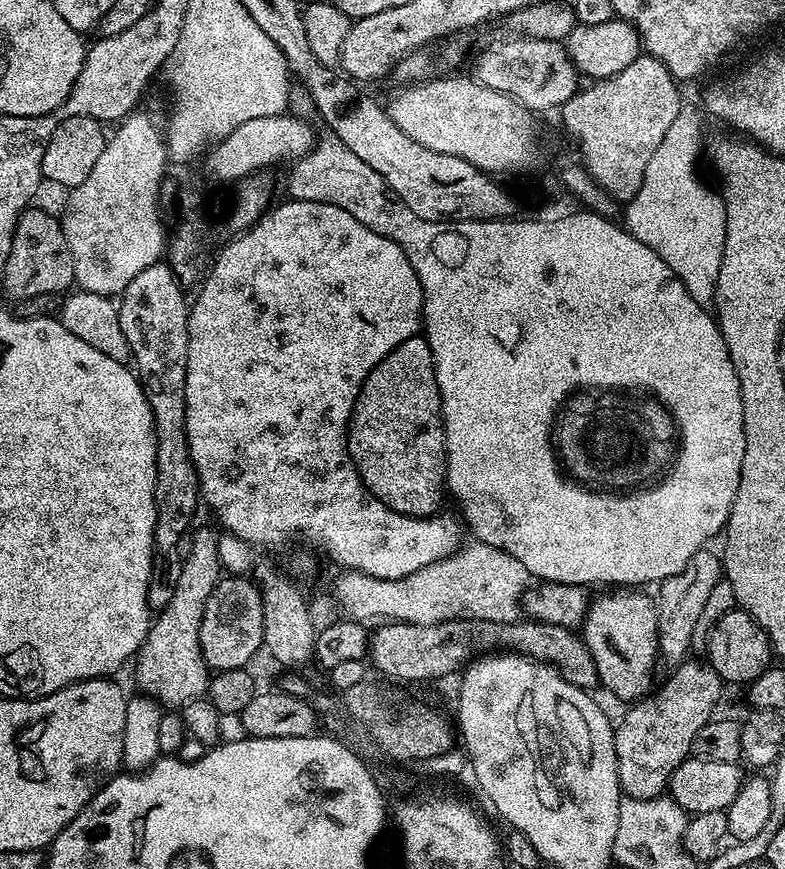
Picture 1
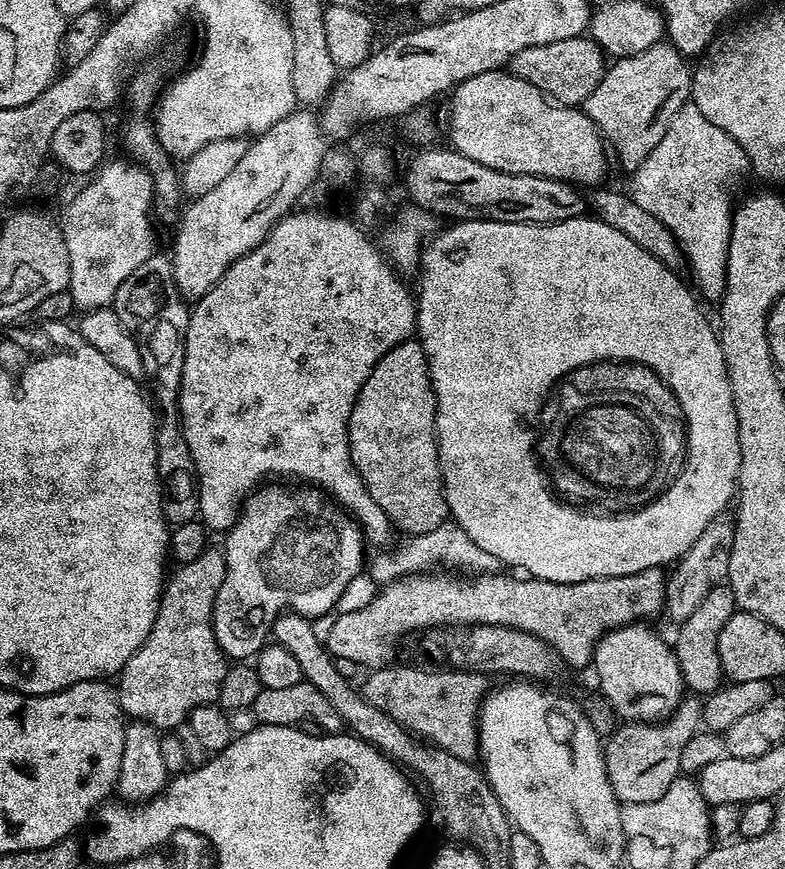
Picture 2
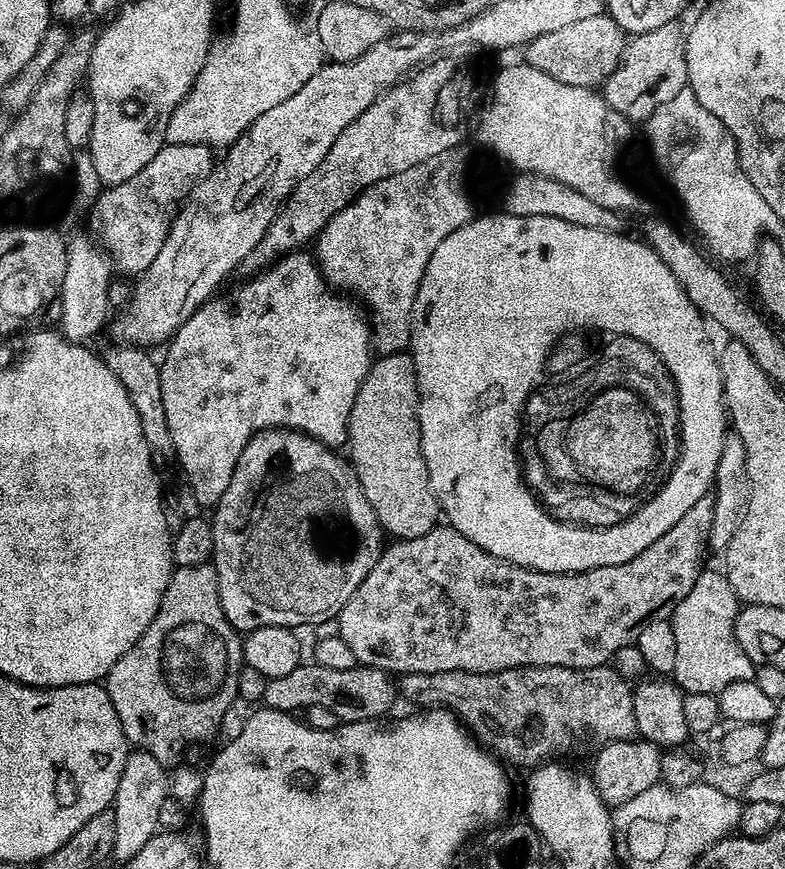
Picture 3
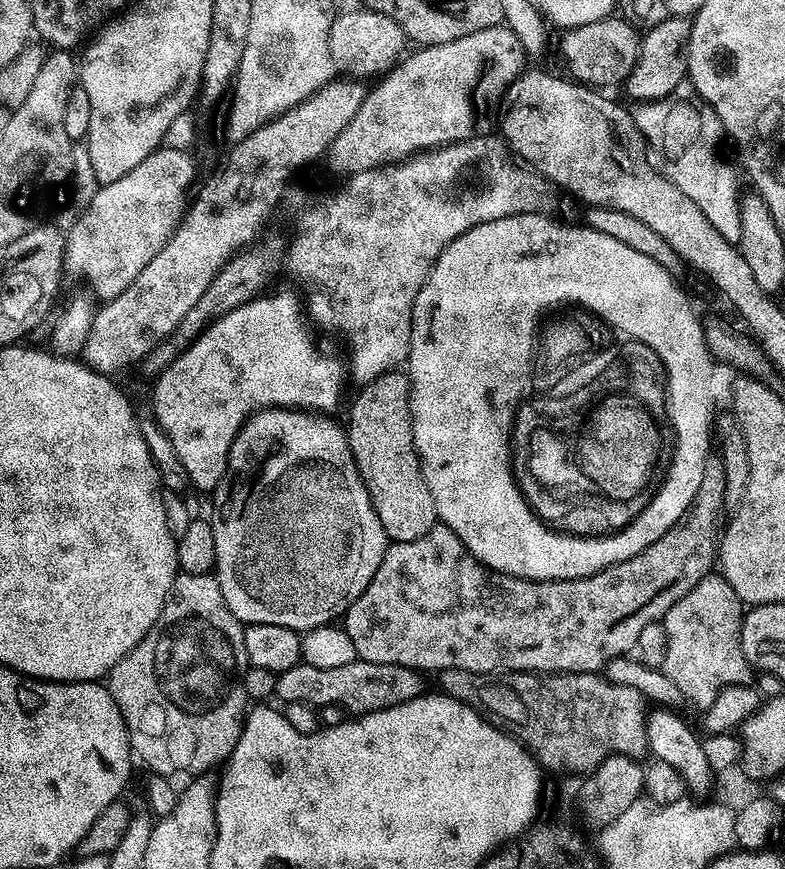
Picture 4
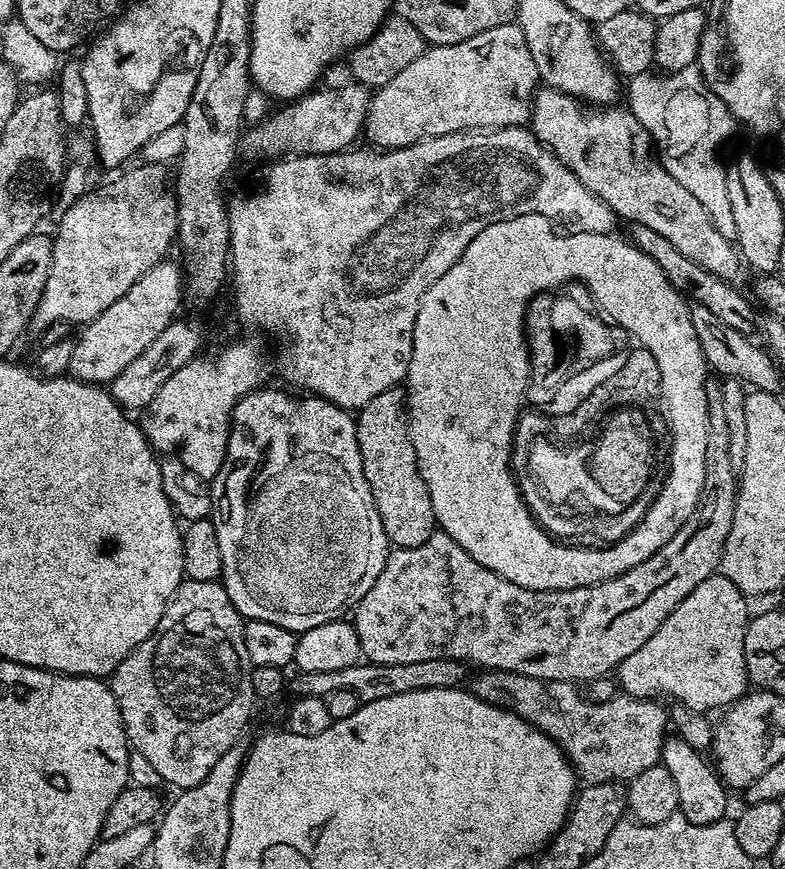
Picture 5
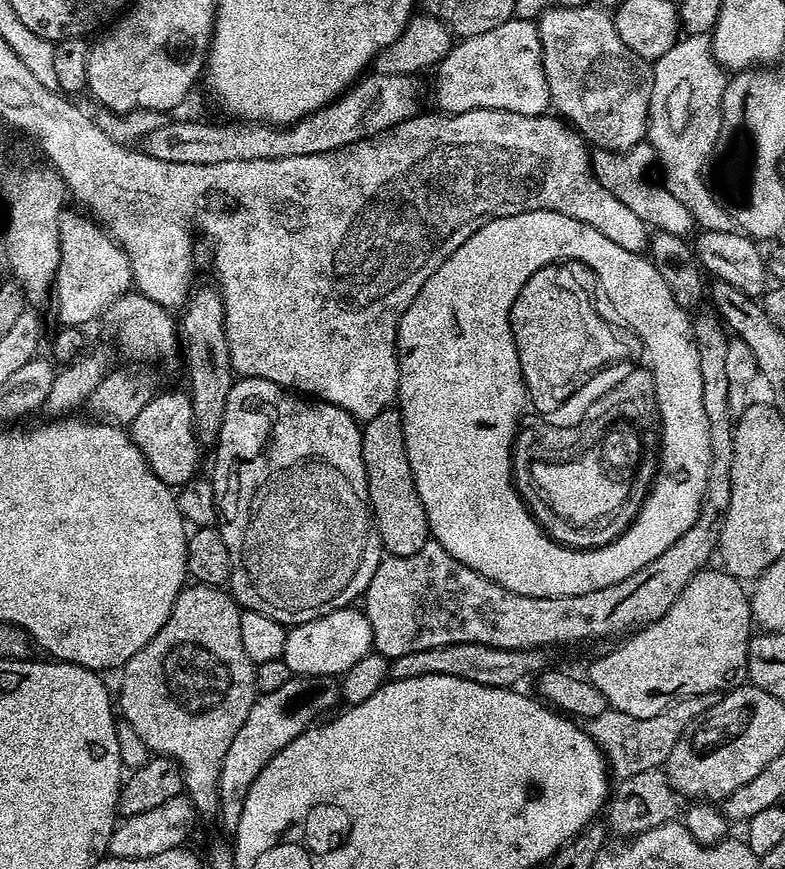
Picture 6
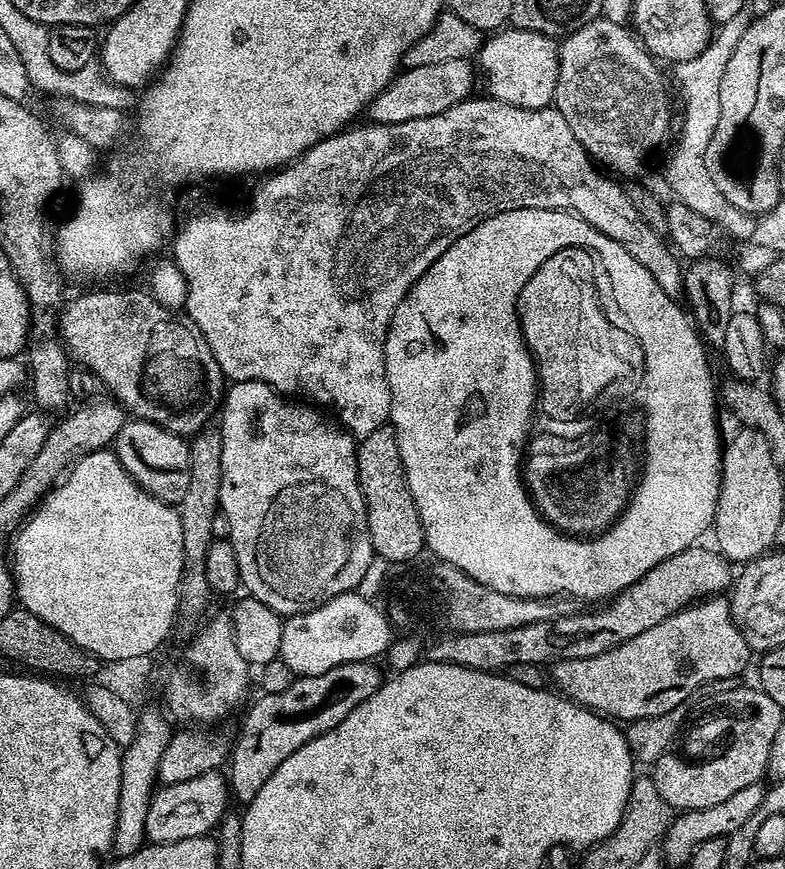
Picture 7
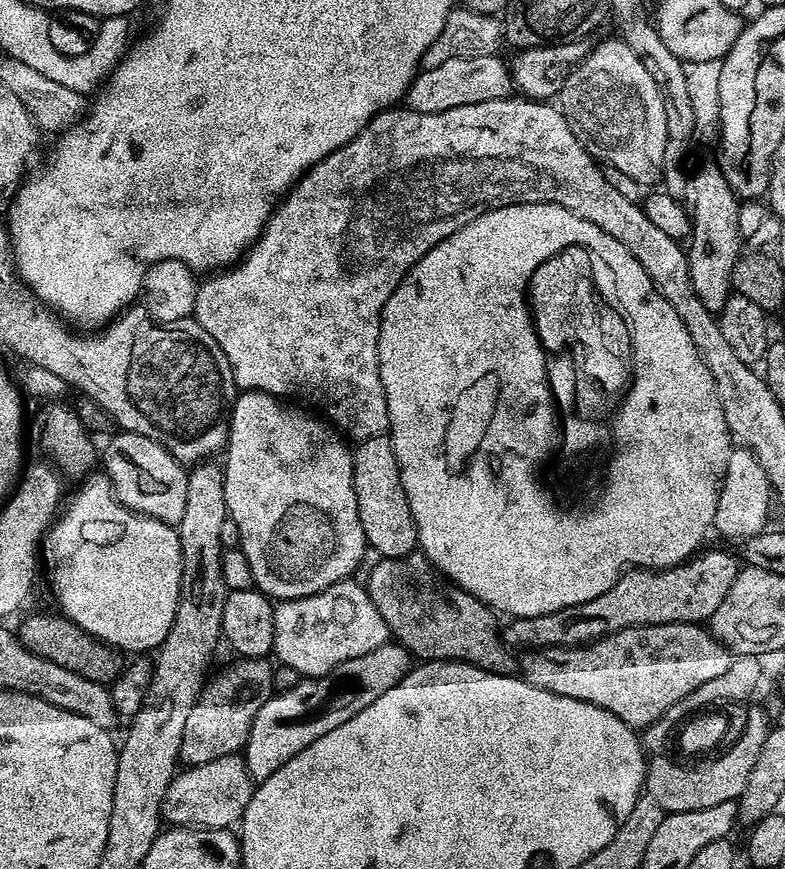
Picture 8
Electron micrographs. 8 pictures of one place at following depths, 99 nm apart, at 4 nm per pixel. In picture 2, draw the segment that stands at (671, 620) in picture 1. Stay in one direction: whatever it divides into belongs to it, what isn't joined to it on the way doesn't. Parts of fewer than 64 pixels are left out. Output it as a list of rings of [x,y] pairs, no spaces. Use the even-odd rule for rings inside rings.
[[[721,514],[704,527],[702,534],[698,534],[698,538],[692,544],[692,548],[684,552],[671,569],[673,572],[667,577],[668,589],[664,599],[664,612],[673,620],[673,625],[683,624],[684,620],[690,618],[690,614],[698,608],[702,598],[710,594],[710,590],[721,587],[727,581],[730,550],[736,537],[736,530],[733,521],[729,517],[727,520],[726,517],[727,515]]]

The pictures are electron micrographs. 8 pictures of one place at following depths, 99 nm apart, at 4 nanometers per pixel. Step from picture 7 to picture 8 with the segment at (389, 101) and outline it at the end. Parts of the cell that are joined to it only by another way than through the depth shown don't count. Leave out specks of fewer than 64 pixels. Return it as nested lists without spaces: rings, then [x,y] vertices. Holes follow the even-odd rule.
[[[499,55],[450,58],[450,62],[442,62],[442,66],[417,71],[406,93],[407,107],[414,112],[441,112],[454,110],[454,106],[470,106],[474,102],[509,99],[514,92],[512,69],[500,59]]]

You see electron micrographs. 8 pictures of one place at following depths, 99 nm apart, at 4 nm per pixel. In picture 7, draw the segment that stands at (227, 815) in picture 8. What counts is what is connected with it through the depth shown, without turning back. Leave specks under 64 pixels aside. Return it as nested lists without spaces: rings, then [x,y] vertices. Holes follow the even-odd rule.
[[[219,771],[207,772],[186,782],[165,784],[153,795],[146,812],[146,830],[144,835],[149,844],[165,844],[166,842],[182,842],[182,838],[198,838],[207,836],[219,825],[220,820],[229,811],[230,784],[227,779],[220,777]]]

